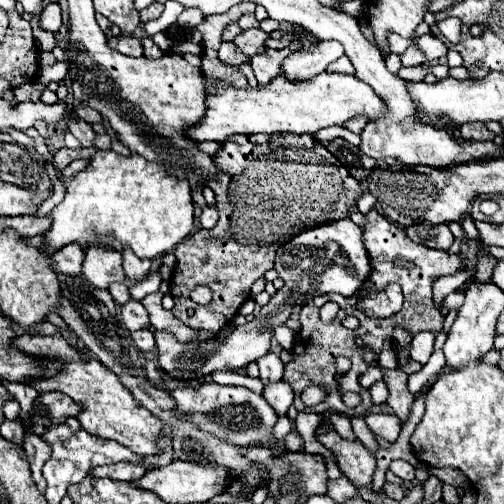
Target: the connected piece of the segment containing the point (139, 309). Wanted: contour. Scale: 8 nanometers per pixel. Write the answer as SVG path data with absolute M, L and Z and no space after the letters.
M134 300L126 302L126 304L122 306L120 316L122 316L124 326L126 326L128 330L132 330L132 332L150 326L150 324L148 324L148 312L146 312L146 308L144 308L140 302L134 302Z

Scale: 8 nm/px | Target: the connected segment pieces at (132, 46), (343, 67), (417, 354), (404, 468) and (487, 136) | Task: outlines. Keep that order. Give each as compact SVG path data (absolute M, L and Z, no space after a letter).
M118 36L118 38L110 38L108 40L108 46L118 50L120 54L126 54L126 56L142 56L142 44L138 38L134 36Z
M342 56L340 60L336 60L332 66L328 66L326 68L328 72L342 72L342 74L352 74L354 72L354 66L350 64L350 60L348 60L348 56Z
M418 332L414 338L412 338L412 350L410 350L410 358L420 362L420 364L426 364L430 354L434 352L434 334L432 332Z
M392 460L390 470L392 470L398 478L402 478L404 482L412 482L412 480L414 480L414 472L416 472L414 466L408 464L406 460Z
M468 122L462 124L462 136L464 138L476 138L476 140L494 140L494 134L484 126L484 122Z

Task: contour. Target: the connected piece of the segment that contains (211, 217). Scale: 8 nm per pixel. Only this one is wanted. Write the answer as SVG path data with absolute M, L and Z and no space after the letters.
M212 206L202 208L202 214L200 214L200 224L202 224L202 228L210 230L210 228L216 226L216 222L218 222L218 210L212 208Z

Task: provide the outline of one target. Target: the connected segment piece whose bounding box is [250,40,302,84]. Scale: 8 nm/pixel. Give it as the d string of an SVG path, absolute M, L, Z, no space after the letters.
M294 40L288 48L282 48L282 50L266 50L266 54L256 54L250 58L252 62L252 68L254 68L254 74L256 74L256 80L258 84L266 84L268 80L272 80L274 76L282 74L282 62L286 56L290 56L292 52L300 50L302 48L302 42L300 40Z

